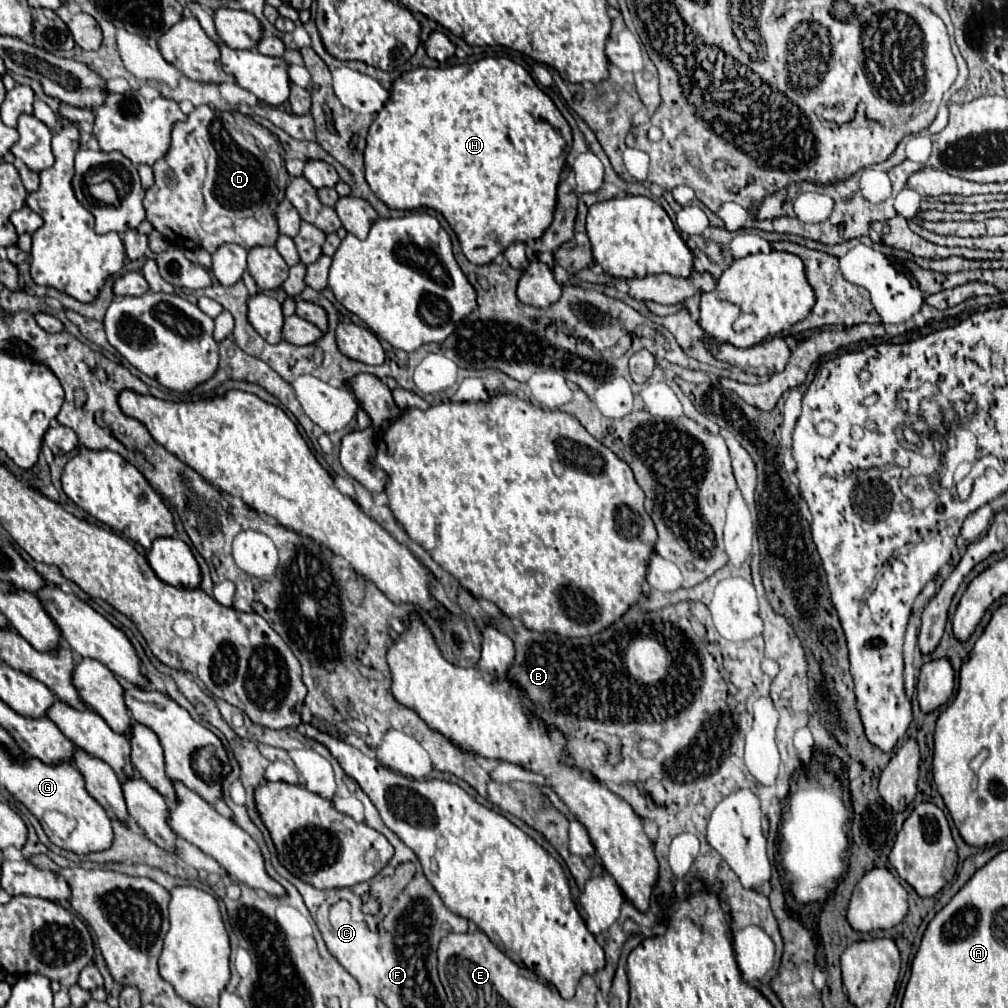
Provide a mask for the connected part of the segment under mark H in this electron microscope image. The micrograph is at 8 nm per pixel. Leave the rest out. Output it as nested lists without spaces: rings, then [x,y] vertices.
[[[490,57],[476,61],[472,65],[455,65],[447,67],[418,67],[412,71],[402,73],[390,91],[390,101],[384,105],[384,109],[374,117],[370,125],[370,133],[366,139],[366,151],[364,151],[364,163],[366,163],[366,181],[370,189],[376,193],[378,199],[382,199],[390,209],[420,209],[428,207],[444,215],[444,219],[450,223],[452,231],[458,237],[460,249],[470,259],[470,263],[486,265],[492,263],[496,257],[500,257],[508,245],[512,243],[528,243],[536,241],[544,235],[544,231],[550,227],[554,219],[556,209],[556,191],[562,167],[566,163],[566,141],[560,135],[560,129],[550,125],[542,113],[556,113],[556,107],[552,99],[534,83],[528,71],[524,71],[520,65],[516,65],[512,59],[504,57]]]

